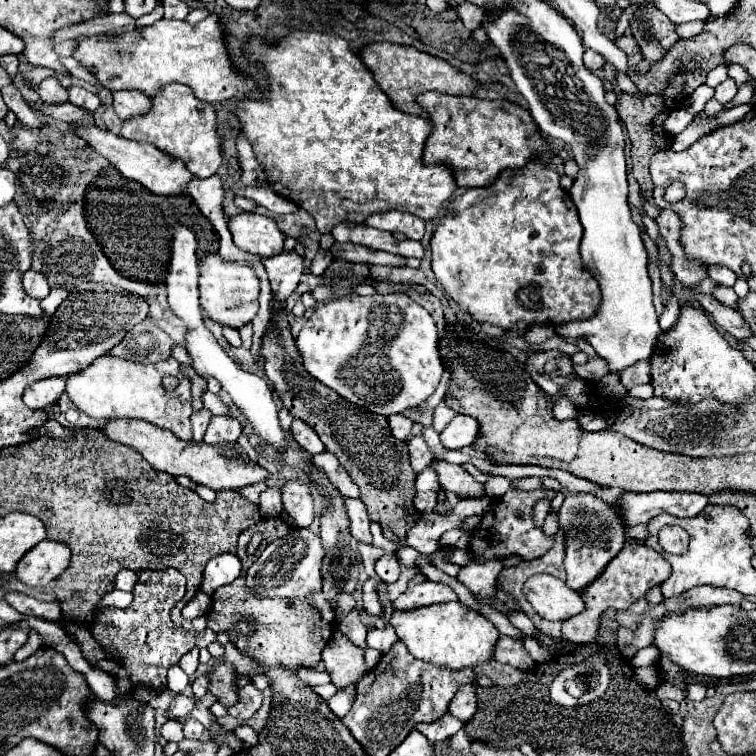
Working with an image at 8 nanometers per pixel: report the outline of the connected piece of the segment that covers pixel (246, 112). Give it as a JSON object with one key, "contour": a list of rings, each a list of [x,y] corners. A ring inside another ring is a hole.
{"contour":[[[302,31],[290,33],[272,47],[254,41],[250,45],[250,53],[252,59],[264,63],[264,71],[270,77],[270,91],[260,101],[240,103],[236,115],[240,117],[242,131],[266,169],[270,187],[314,215],[320,233],[330,233],[336,223],[362,223],[372,213],[392,209],[406,211],[428,221],[434,219],[444,203],[456,193],[458,185],[454,181],[454,171],[444,163],[428,165],[422,159],[424,143],[432,133],[432,123],[398,111],[346,39]]]}

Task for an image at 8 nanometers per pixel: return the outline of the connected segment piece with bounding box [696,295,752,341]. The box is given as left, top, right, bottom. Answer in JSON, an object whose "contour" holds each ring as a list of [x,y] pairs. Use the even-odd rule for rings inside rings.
{"contour":[[[698,295],[696,299],[698,299],[700,305],[714,317],[714,321],[716,321],[720,327],[724,327],[732,337],[736,337],[738,341],[746,341],[746,339],[752,337],[750,325],[746,323],[746,319],[744,319],[738,311],[722,305],[722,303],[716,301],[712,295]]]}

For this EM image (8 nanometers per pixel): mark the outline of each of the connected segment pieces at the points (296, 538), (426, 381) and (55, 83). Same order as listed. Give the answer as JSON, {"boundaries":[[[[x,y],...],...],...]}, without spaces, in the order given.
{"boundaries":[[[[292,529],[288,535],[272,541],[258,559],[250,565],[246,573],[246,587],[264,597],[308,597],[314,591],[320,591],[320,563],[324,557],[320,535],[310,529]]],[[[404,293],[392,295],[344,295],[326,305],[318,305],[306,325],[296,337],[296,347],[302,355],[304,369],[346,397],[348,401],[362,405],[384,417],[404,413],[418,407],[438,387],[444,373],[444,361],[438,349],[438,327],[432,315]]],[[[48,77],[46,87],[44,87],[44,95],[42,95],[42,103],[60,105],[60,103],[66,103],[66,101],[68,101],[66,89],[60,85],[60,81],[56,77]]]]}

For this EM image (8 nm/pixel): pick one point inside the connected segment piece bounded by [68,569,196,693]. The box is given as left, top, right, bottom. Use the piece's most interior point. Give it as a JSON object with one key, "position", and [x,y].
{"position":[137,645]}

